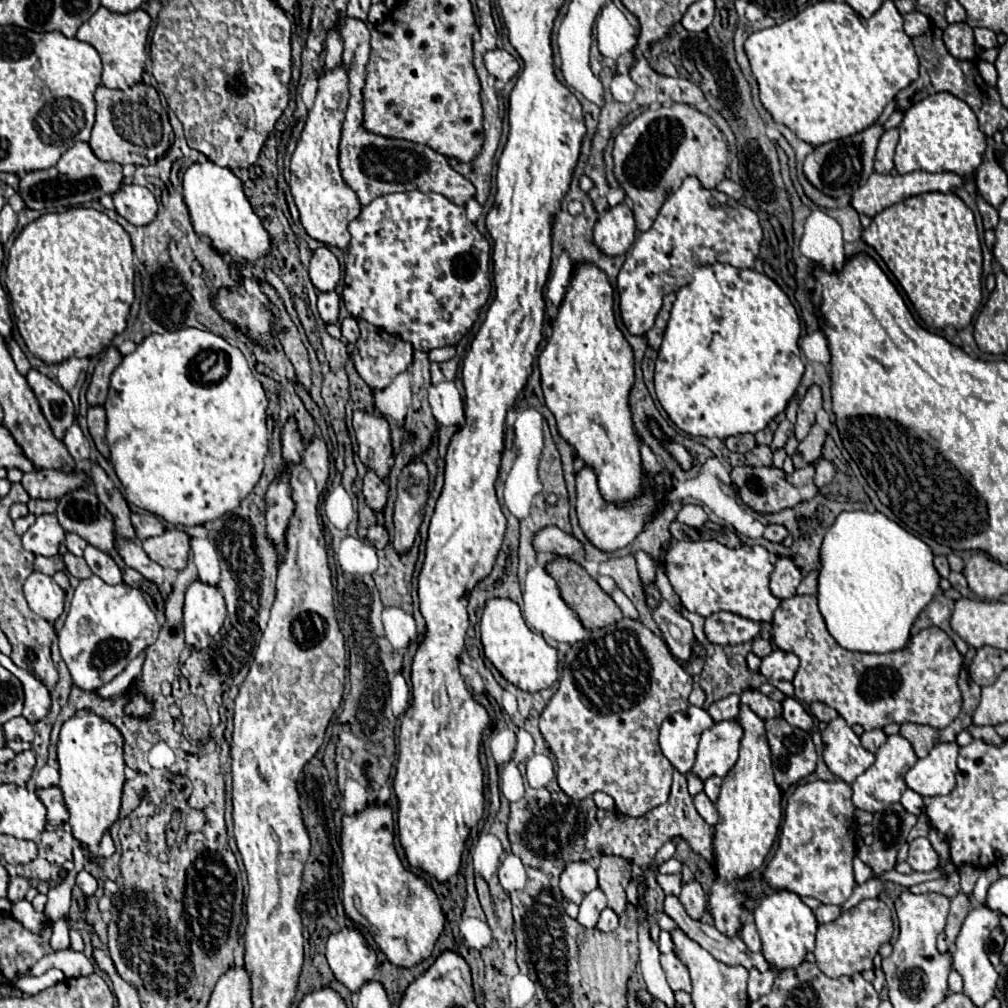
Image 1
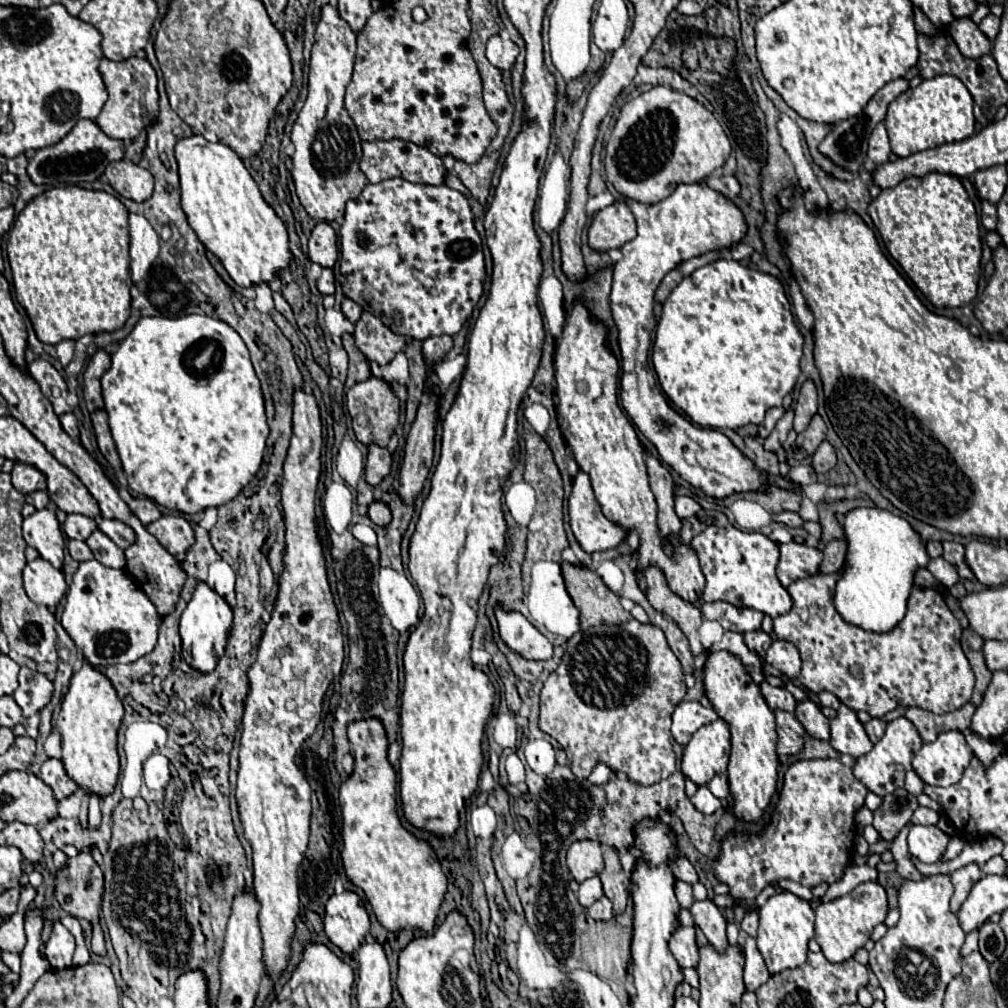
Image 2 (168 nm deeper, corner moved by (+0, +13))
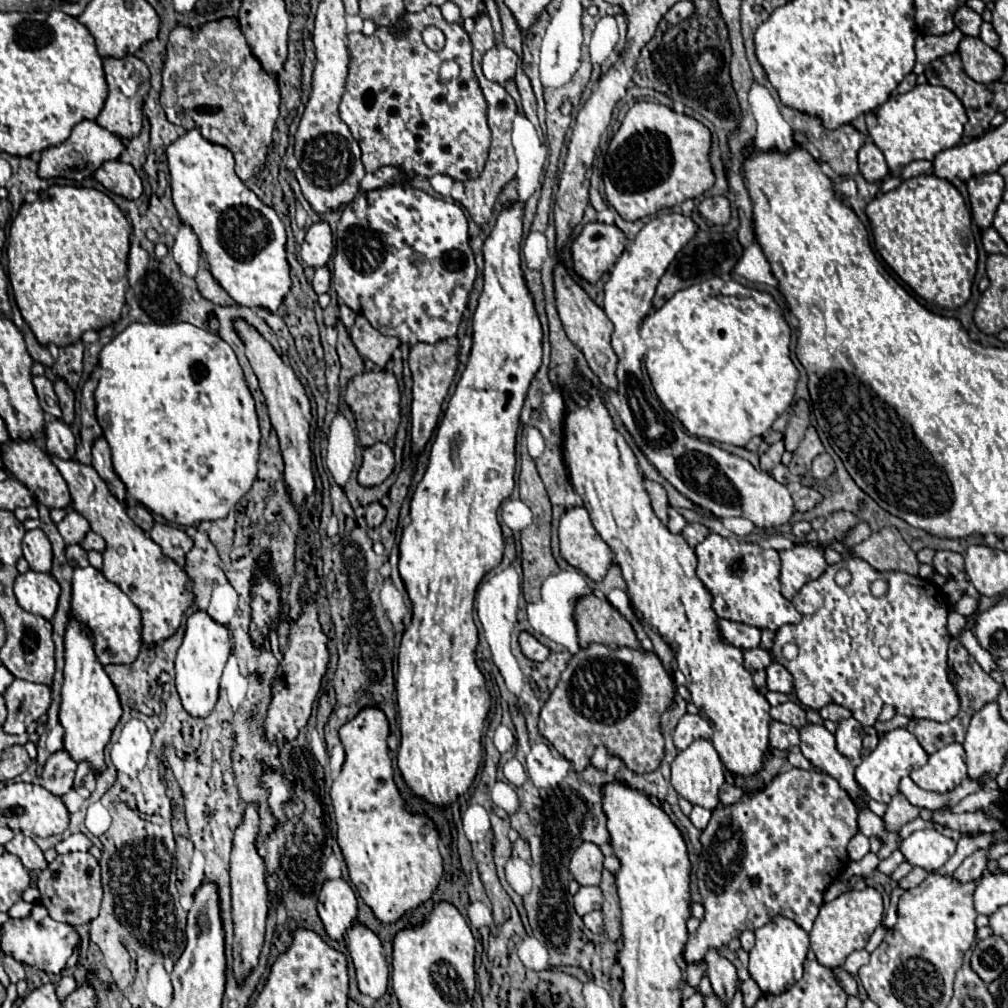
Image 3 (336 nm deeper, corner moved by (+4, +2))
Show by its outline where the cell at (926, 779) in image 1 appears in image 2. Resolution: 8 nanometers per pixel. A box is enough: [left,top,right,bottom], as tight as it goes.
[913,731,973,787]

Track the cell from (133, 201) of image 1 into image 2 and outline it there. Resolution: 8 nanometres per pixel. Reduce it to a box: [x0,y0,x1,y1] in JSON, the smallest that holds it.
[105,161,153,203]

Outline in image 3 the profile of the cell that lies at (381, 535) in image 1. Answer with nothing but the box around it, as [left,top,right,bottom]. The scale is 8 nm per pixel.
[365,502,385,528]

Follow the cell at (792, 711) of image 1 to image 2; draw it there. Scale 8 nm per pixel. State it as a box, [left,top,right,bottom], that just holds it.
[795,699,829,739]

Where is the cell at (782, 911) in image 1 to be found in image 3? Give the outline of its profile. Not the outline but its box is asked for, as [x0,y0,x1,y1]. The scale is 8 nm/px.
[749,916,809,994]

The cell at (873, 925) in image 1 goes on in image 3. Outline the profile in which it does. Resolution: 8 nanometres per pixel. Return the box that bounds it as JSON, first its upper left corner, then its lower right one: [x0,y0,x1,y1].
[809,886,883,968]

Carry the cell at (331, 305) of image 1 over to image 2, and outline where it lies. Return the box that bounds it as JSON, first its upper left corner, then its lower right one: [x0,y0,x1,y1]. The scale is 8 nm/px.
[317,269,335,295]

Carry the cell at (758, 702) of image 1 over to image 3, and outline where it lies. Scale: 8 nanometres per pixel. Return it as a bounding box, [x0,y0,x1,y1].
[771,702,809,730]

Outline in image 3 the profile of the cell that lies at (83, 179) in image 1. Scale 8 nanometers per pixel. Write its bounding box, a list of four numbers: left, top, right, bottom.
[39,120,123,182]

